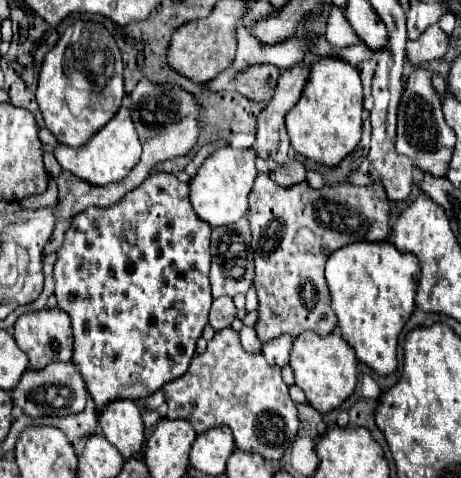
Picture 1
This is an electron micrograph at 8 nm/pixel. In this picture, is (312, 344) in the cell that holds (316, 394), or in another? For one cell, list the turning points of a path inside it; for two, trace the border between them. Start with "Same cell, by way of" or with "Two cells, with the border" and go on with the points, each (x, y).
Same cell, by way of (318, 381), (316, 363)

